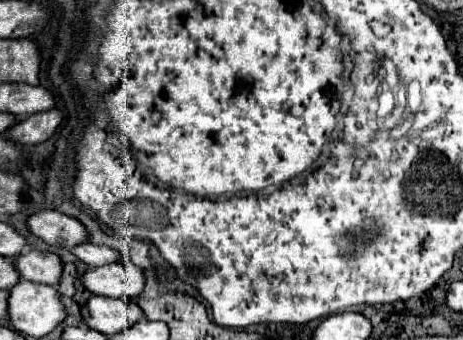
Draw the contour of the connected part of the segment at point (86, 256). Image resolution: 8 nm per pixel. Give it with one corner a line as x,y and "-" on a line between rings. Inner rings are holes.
89,242
77,244
75,248
71,248
71,252
87,266
105,266
105,264
121,260
121,254
117,250
107,248
107,246
95,246

